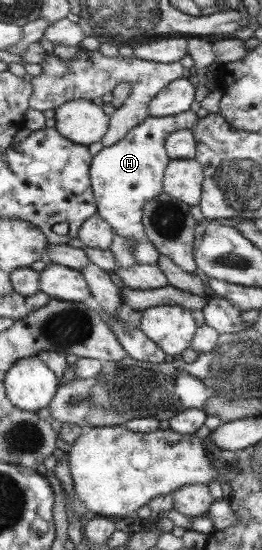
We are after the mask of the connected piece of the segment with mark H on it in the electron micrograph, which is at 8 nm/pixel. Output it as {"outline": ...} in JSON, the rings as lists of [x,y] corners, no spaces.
{"outline":[[[187,110],[161,118],[145,117],[125,136],[108,147],[101,147],[93,155],[89,168],[89,181],[97,203],[97,215],[110,224],[114,235],[131,239],[134,246],[135,264],[156,264],[159,254],[147,241],[141,223],[141,207],[146,200],[162,190],[162,176],[169,162],[164,142],[175,130],[190,129],[198,121],[195,112]]]}

